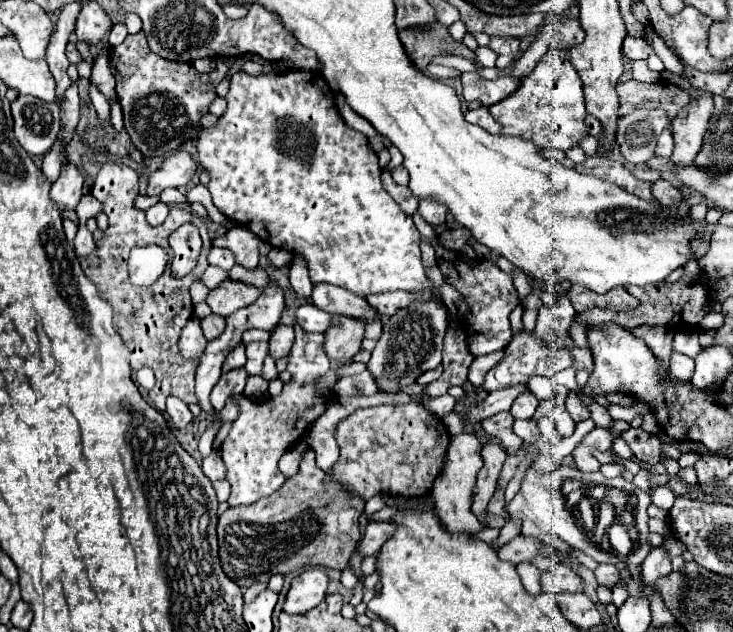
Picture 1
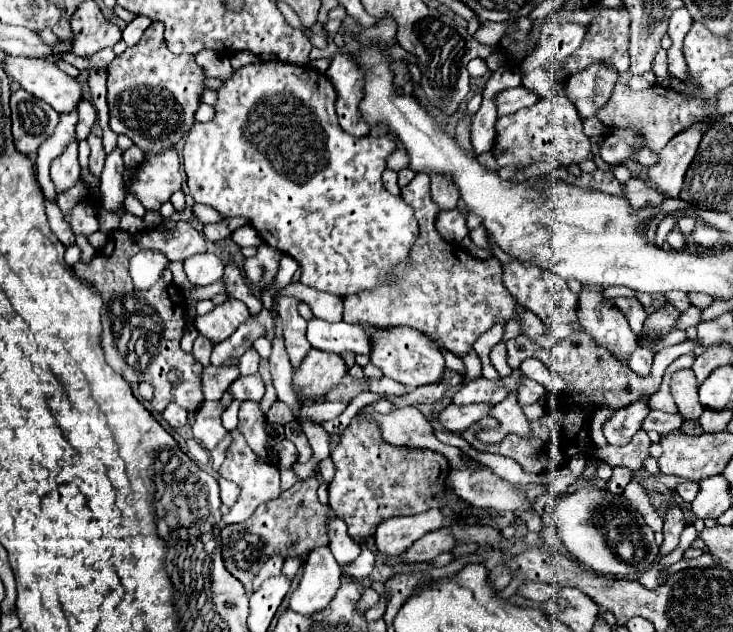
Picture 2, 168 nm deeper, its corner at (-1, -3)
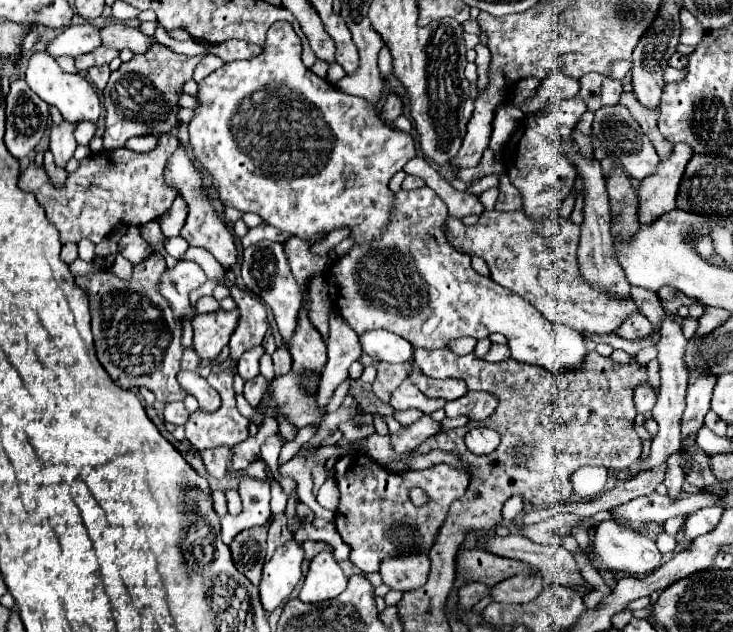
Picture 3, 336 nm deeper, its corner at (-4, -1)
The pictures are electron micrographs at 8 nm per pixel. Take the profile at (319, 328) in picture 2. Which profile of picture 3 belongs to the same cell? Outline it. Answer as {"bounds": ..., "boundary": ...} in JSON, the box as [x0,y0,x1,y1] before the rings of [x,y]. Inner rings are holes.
{"bounds":[360,329,414,363],"boundary":[[[382,329],[360,335],[360,343],[364,353],[368,353],[372,359],[388,363],[406,363],[414,359],[414,347],[406,339]]]}

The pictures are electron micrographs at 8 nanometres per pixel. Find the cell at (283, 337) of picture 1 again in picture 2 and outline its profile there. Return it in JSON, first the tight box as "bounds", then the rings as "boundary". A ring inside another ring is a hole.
{"bounds":[269,337,301,419],"boundary":[[[275,337],[275,341],[273,341],[273,351],[271,351],[271,357],[269,357],[269,365],[271,365],[271,375],[273,375],[273,385],[277,389],[277,397],[281,401],[285,401],[287,405],[291,405],[293,415],[299,419],[301,405],[295,399],[295,391],[293,391],[293,385],[291,385],[293,367],[287,359],[283,337]]]}

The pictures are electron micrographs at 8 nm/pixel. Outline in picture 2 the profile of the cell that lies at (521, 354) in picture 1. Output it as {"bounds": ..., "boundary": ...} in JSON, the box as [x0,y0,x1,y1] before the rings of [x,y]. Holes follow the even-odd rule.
{"bounds":[453,369,523,405],"boundary":[[[515,369],[511,375],[507,377],[499,377],[495,381],[491,379],[477,379],[473,383],[465,383],[455,395],[453,395],[453,403],[457,405],[467,405],[467,403],[501,403],[511,391],[519,389],[519,383],[523,379],[523,371]]]}

